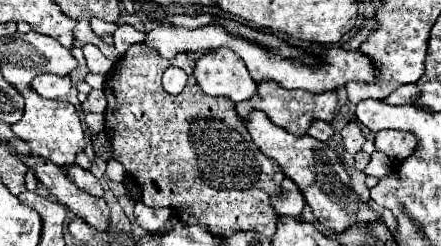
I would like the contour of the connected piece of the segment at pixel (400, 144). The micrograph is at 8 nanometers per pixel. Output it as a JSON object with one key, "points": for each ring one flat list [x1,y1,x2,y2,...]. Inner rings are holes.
{"points":[[379,131,375,137,377,151,383,151,391,161,403,161,415,149,415,137,403,131]]}

